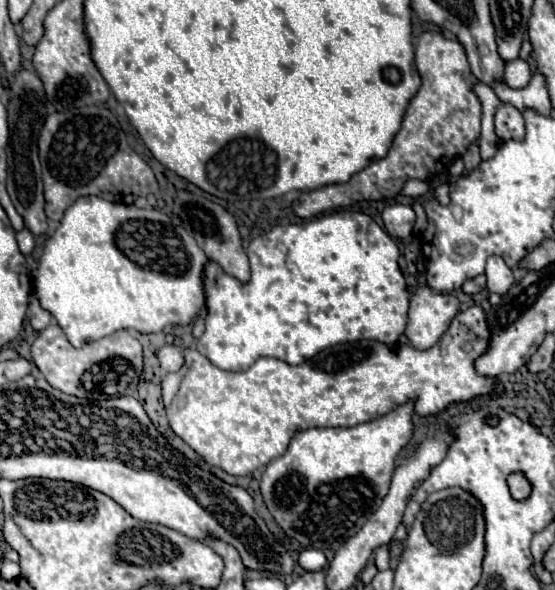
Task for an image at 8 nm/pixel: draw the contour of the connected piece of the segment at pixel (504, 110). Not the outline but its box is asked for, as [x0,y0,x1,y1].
[495,102,525,140]

